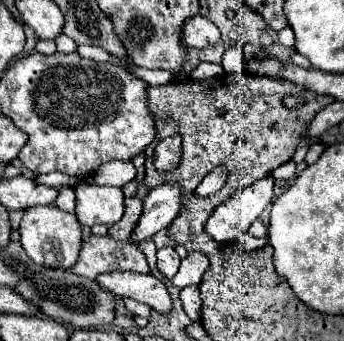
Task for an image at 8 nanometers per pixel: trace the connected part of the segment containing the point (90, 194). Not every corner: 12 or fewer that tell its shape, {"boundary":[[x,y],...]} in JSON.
{"boundary":[[82,182],[76,218],[82,226],[116,224],[124,216],[122,188]]}

